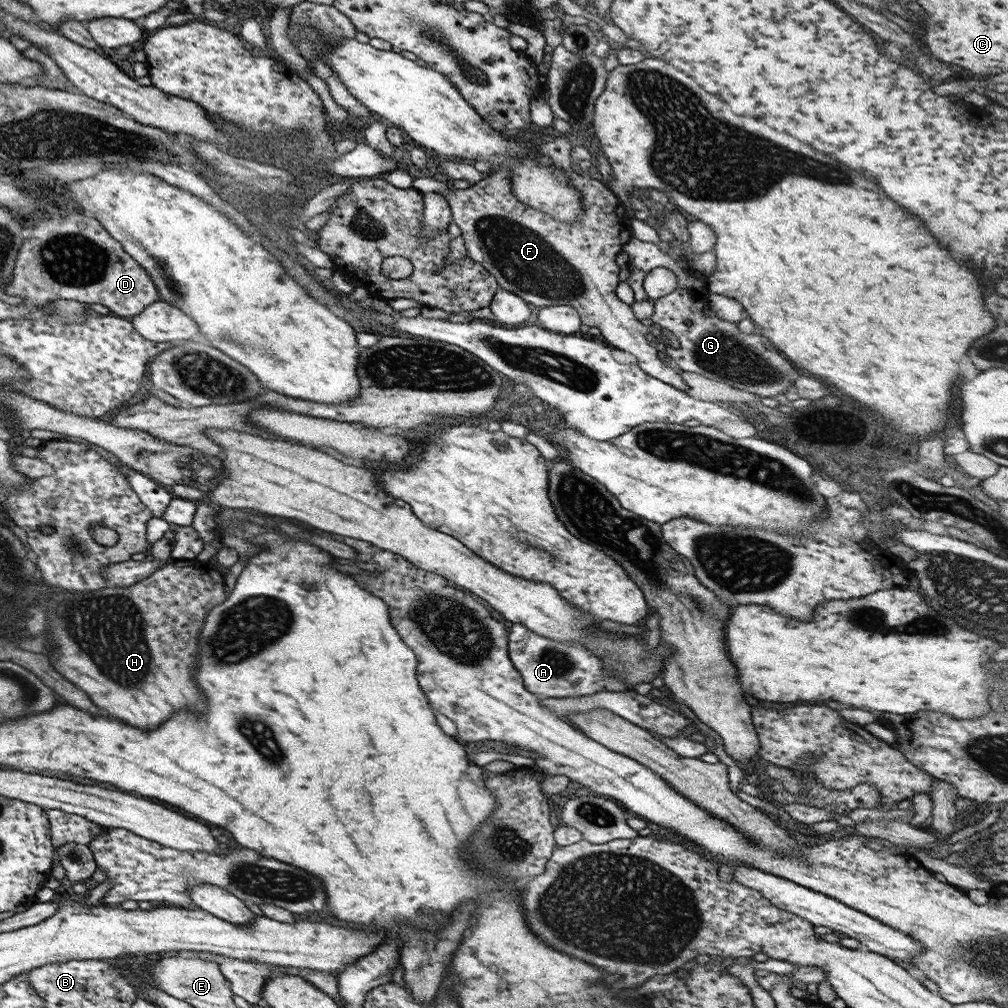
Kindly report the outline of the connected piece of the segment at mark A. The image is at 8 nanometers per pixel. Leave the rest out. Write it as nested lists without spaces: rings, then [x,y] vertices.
[[[512,623],[509,628],[507,650],[509,660],[521,675],[525,689],[541,699],[580,697],[601,691],[615,692],[629,689],[625,688],[623,680],[609,674],[603,668],[603,662],[583,646],[543,638],[521,624]]]

